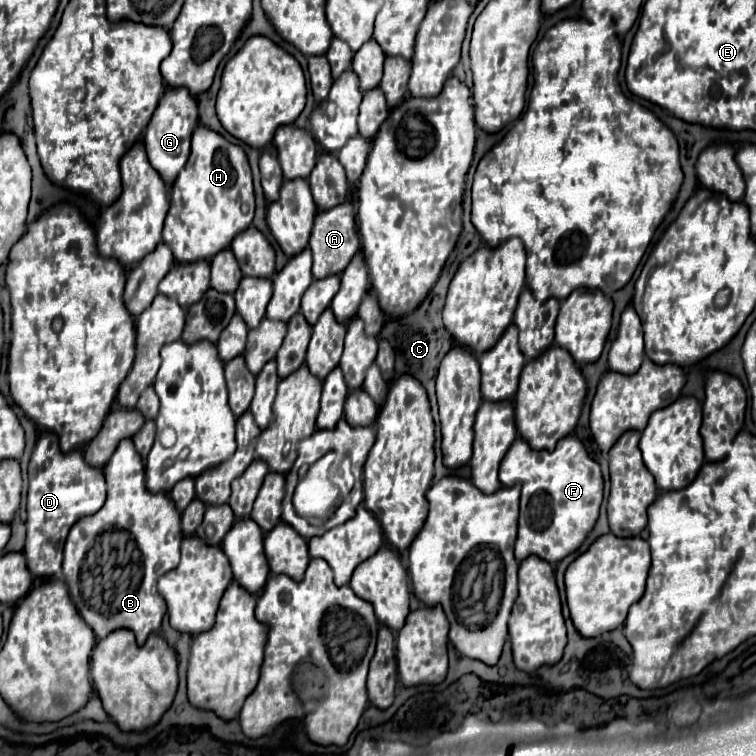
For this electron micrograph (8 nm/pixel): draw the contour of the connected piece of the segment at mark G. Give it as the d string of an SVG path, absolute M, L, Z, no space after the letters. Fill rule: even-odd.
M166 88L146 132L144 132L144 148L152 168L160 174L164 184L172 186L178 172L184 168L184 162L190 154L190 136L198 126L198 106L186 88Z

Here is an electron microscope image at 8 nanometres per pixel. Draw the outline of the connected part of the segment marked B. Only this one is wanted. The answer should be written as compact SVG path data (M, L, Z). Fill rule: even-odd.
M122 440L118 444L116 452L104 466L104 476L108 482L106 504L96 514L80 518L72 526L72 530L66 538L66 546L64 546L62 574L68 584L72 602L76 604L84 622L88 622L88 626L94 630L98 640L106 638L112 630L126 628L136 634L136 642L138 642L138 646L142 646L146 642L146 638L160 628L162 618L166 614L166 602L158 594L156 582L162 574L166 574L168 570L174 570L180 562L180 542L184 538L182 528L180 528L180 514L170 496L166 496L162 492L152 494L146 490L144 464L142 464L140 454L136 454L132 440ZM76 558L84 558L82 568L80 568L80 562L76 562Z

